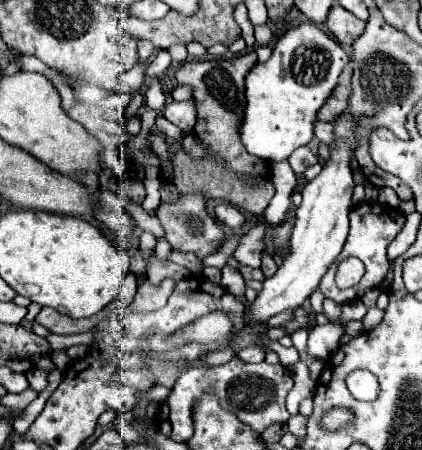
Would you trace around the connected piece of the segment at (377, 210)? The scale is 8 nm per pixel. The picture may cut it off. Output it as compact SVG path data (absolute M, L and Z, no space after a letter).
M362 202L362 204L354 206L354 210L350 212L350 234L348 234L348 240L344 244L342 256L338 260L344 260L348 256L356 256L366 264L366 274L364 274L362 282L358 282L356 286L352 286L348 290L340 290L334 284L334 274L336 274L336 266L338 266L334 262L330 266L330 270L328 270L328 274L320 282L320 292L324 294L324 298L330 298L330 300L334 300L338 304L344 304L344 302L350 302L350 300L358 300L358 298L364 296L366 290L380 286L380 282L386 278L386 274L390 270L386 248L396 238L396 234L402 230L404 222L406 222L406 218L398 208L390 208L390 206L378 204L378 202Z

